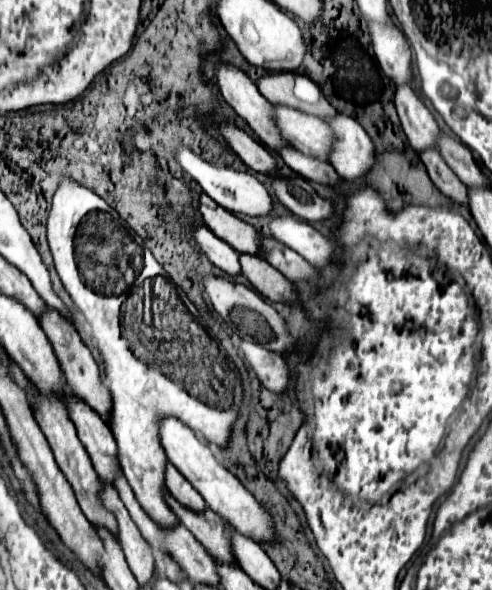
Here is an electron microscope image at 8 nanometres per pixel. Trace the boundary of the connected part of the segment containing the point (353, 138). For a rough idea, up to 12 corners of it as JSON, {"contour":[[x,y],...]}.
{"contour":[[350,116],[324,118],[328,160],[344,180],[374,164],[372,140]]}

